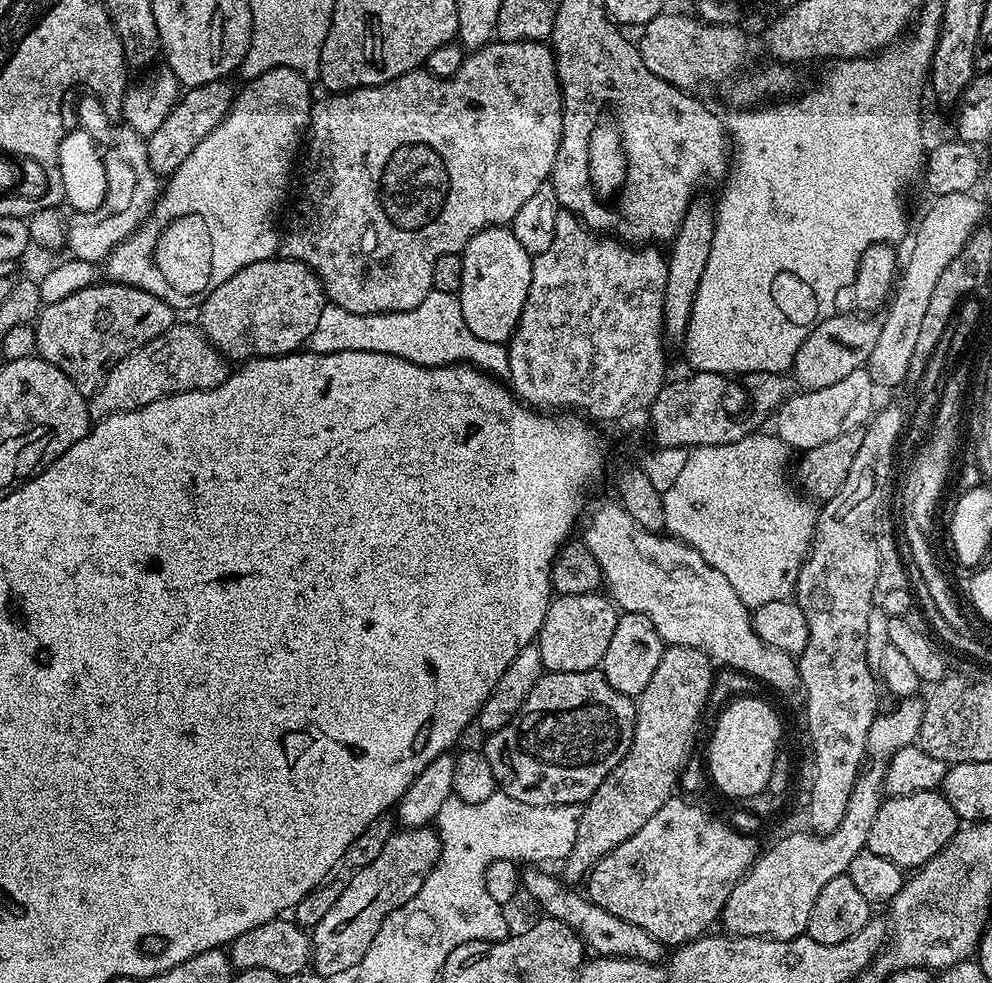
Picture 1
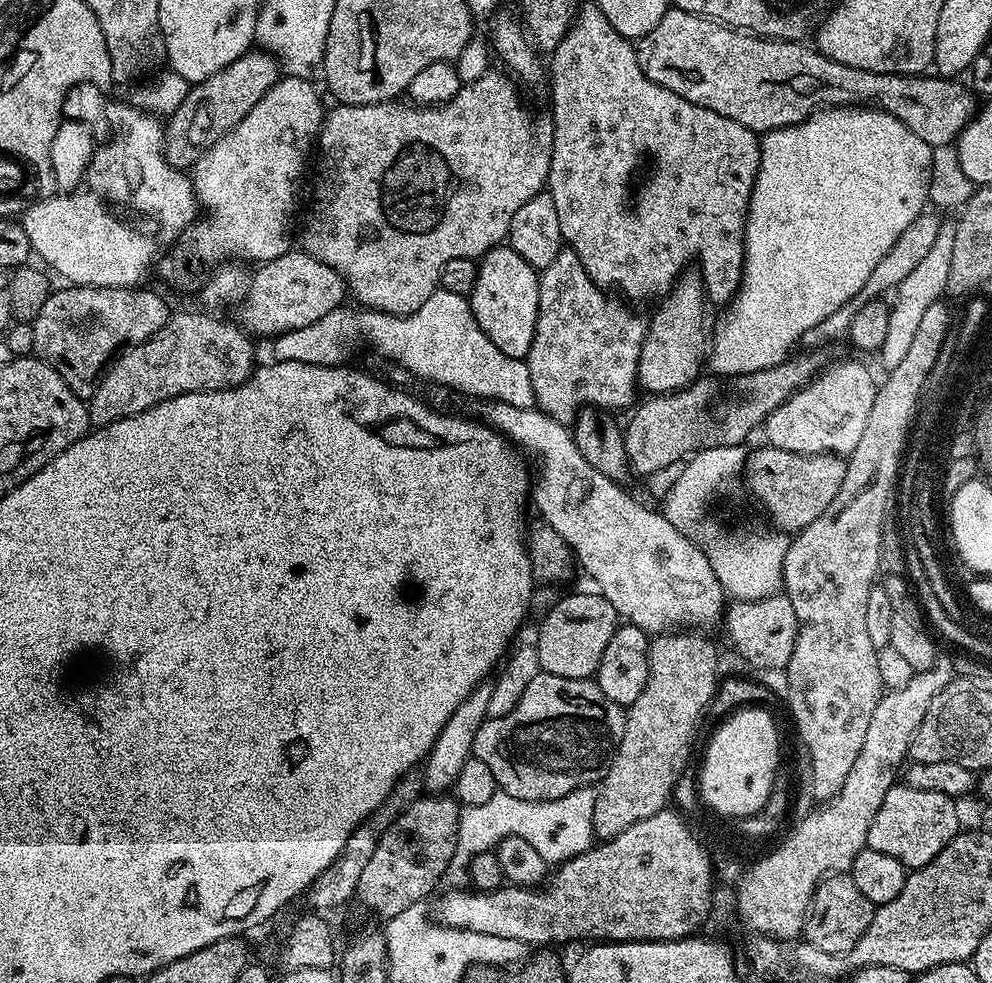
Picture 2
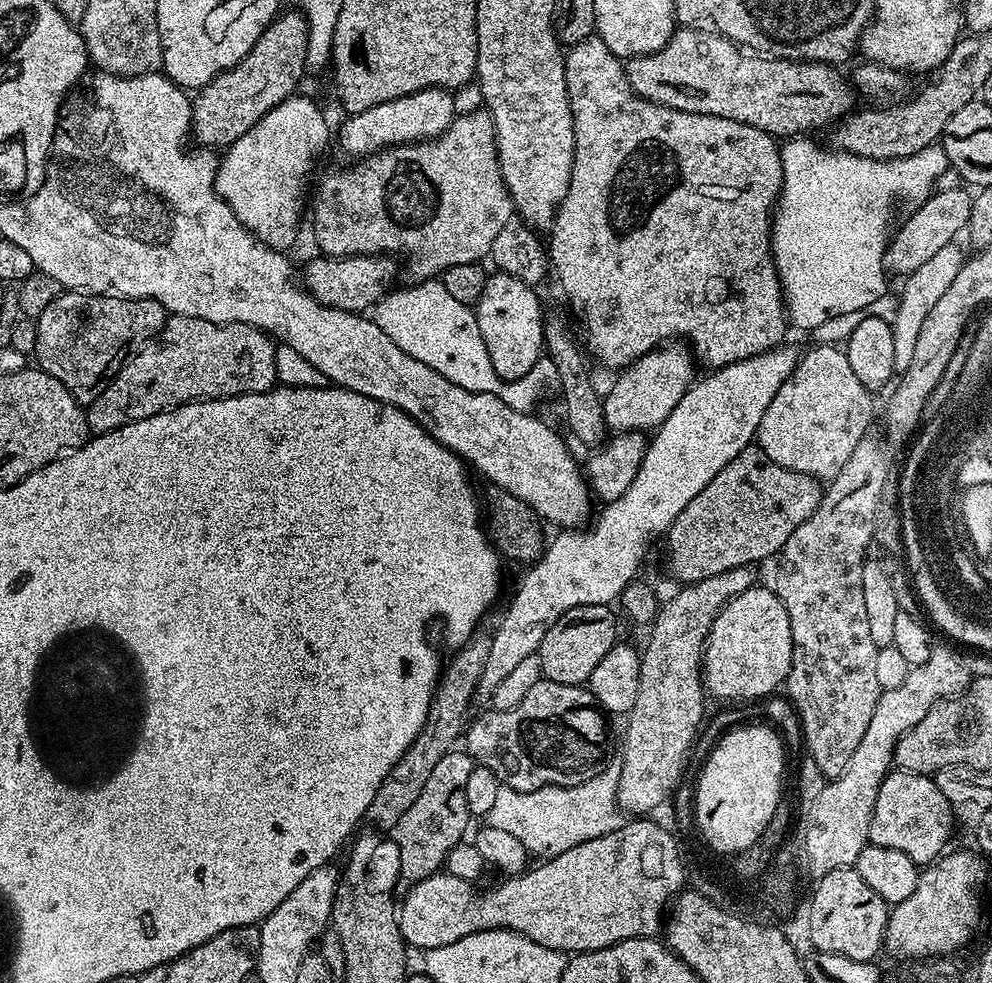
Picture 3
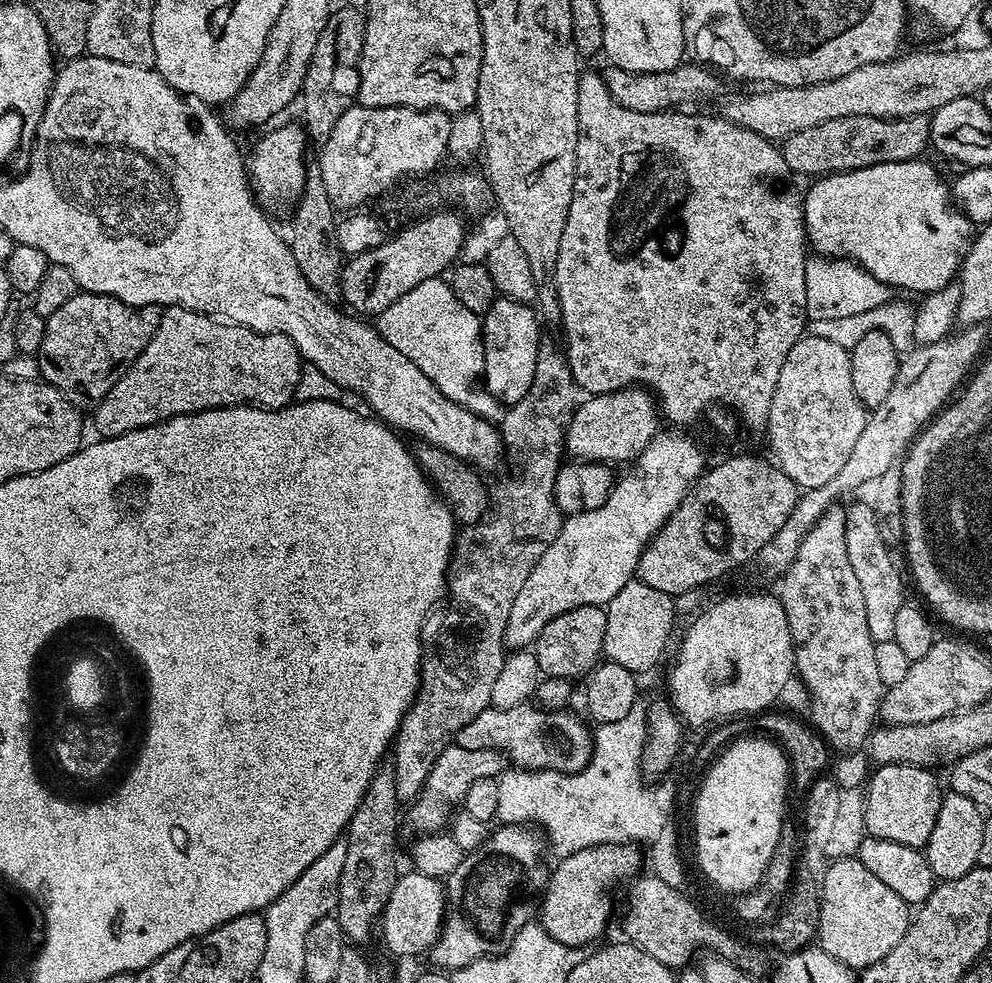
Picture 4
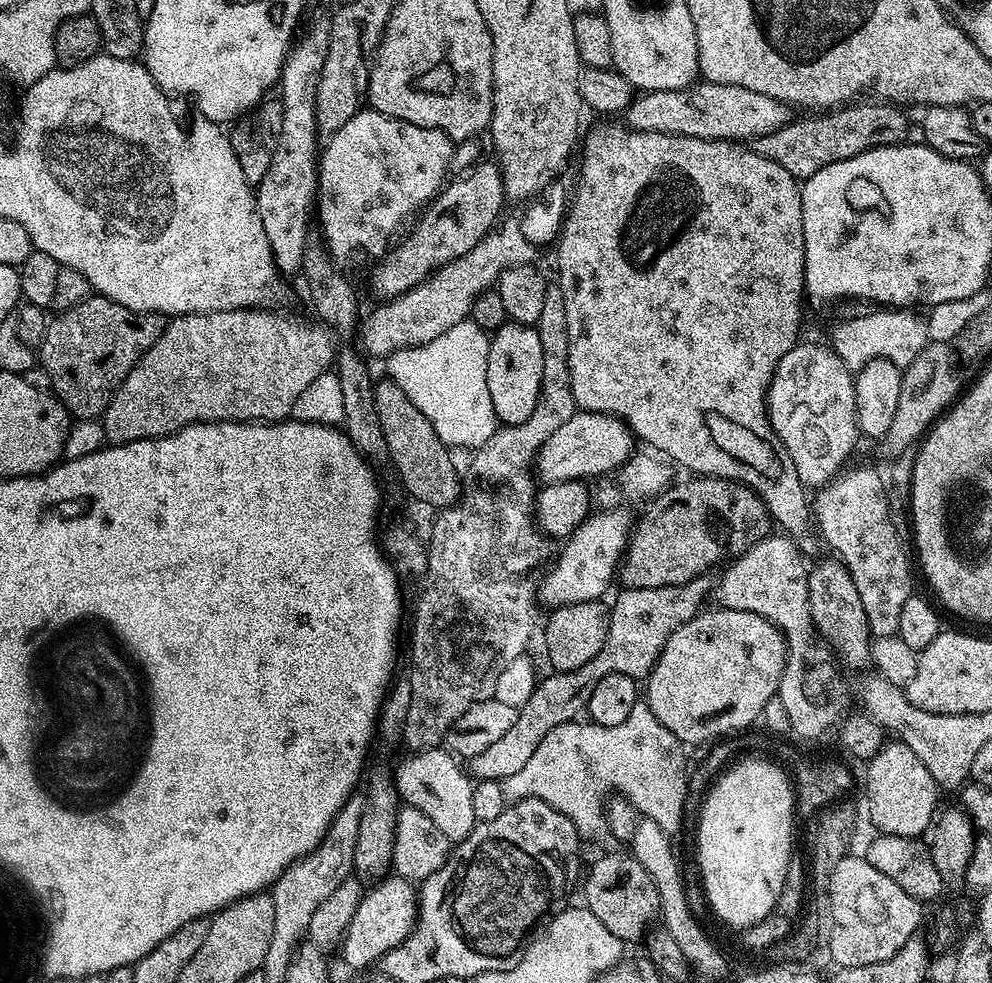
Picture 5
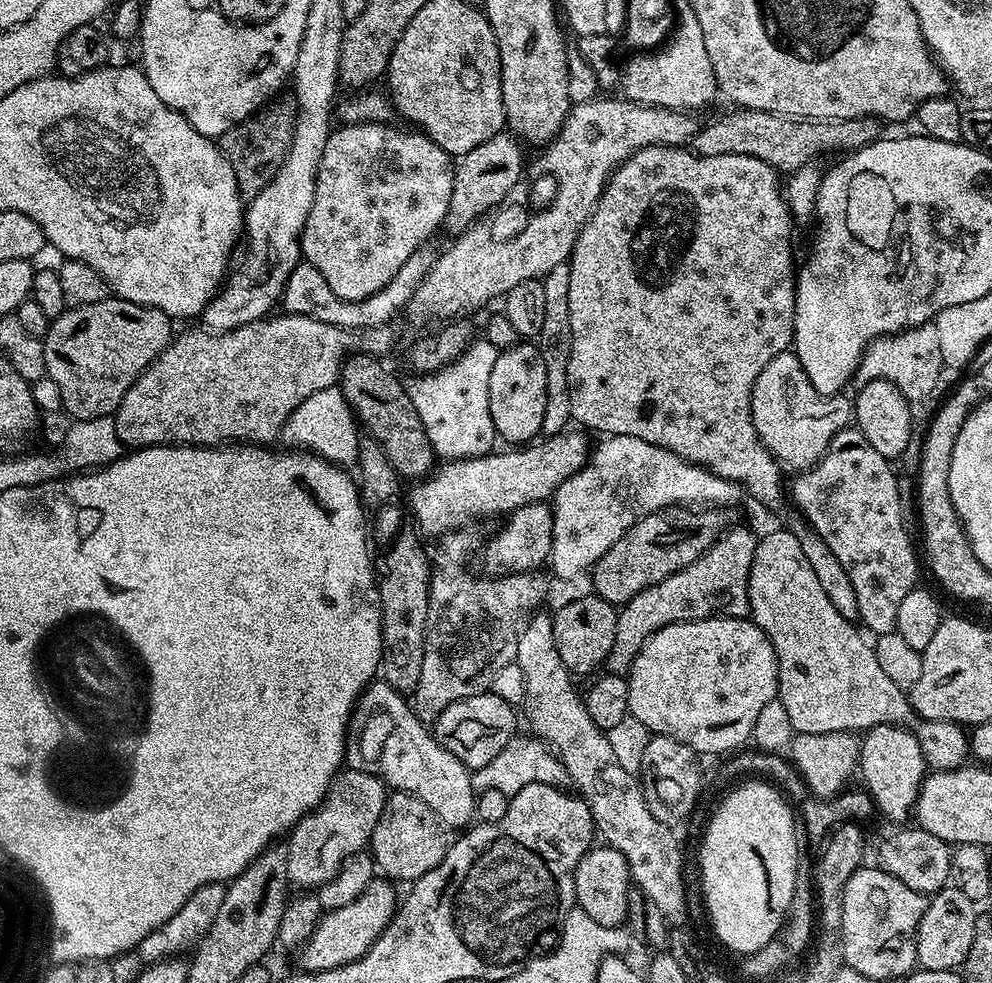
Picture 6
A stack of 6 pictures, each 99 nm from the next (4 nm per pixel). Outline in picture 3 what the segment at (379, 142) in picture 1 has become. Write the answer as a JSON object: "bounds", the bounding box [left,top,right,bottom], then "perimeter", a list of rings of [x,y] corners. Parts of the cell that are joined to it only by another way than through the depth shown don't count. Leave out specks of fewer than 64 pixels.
{"bounds":[310,110,514,281],"perimeter":[[[486,110],[468,113],[465,116],[456,116],[445,132],[430,141],[397,144],[390,148],[381,148],[379,152],[357,159],[349,164],[352,164],[349,168],[344,168],[341,172],[326,177],[321,182],[316,197],[313,200],[311,197],[310,200],[312,236],[316,239],[317,246],[320,247],[317,249],[325,256],[387,256],[389,258],[404,256],[405,262],[408,263],[408,272],[413,276],[411,278],[413,281],[431,280],[439,277],[450,266],[462,266],[462,262],[475,264],[483,261],[491,253],[494,238],[501,232],[502,226],[506,226],[506,222],[510,222],[514,218],[512,199],[508,193],[508,187],[504,184],[496,157],[496,131],[492,125],[492,116]]]}

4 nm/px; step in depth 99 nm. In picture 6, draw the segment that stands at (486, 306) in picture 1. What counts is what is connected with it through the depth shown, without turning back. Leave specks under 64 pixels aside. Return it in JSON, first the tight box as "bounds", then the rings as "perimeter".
{"bounds":[488,342,550,446],"perimeter":[[[521,342],[513,348],[503,349],[496,357],[494,370],[490,370],[488,405],[496,435],[501,441],[509,440],[512,446],[527,445],[541,435],[539,432],[544,428],[544,415],[550,407],[547,396],[549,361],[532,344],[535,343]]]}

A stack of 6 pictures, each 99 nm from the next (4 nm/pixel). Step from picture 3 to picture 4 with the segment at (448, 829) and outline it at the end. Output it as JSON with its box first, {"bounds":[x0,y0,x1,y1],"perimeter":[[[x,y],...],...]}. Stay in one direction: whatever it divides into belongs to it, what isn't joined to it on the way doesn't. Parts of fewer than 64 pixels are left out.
{"bounds":[406,742,506,834],"perimeter":[[[455,742],[449,744],[442,754],[438,754],[438,762],[434,762],[419,796],[407,805],[406,828],[408,824],[409,830],[415,834],[444,832],[453,818],[454,809],[463,801],[466,790],[470,790],[473,782],[487,776],[499,777],[505,768],[506,757],[498,748],[466,750],[466,746],[458,746]]]}

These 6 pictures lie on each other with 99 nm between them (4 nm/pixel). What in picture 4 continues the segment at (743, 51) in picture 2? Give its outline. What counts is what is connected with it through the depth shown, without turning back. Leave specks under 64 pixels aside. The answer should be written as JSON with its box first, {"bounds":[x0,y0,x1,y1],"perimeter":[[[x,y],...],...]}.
{"bounds":[602,62,720,112],"perimeter":[[[689,62],[681,63],[680,67],[675,68],[674,70],[670,70],[669,72],[631,72],[630,70],[622,70],[621,68],[613,68],[611,66],[608,66],[605,67],[606,70],[603,69],[602,75],[612,97],[614,97],[614,99],[616,99],[619,104],[621,104],[622,106],[626,106],[630,110],[638,110],[639,112],[659,112],[661,110],[676,110],[679,109],[681,106],[688,106],[684,104],[696,104],[699,102],[699,100],[708,100],[720,88],[720,80],[718,77],[716,77],[719,75],[717,75],[717,73],[713,71],[713,69],[707,66],[701,66],[699,63],[696,62],[691,62],[692,64],[688,63]]]}

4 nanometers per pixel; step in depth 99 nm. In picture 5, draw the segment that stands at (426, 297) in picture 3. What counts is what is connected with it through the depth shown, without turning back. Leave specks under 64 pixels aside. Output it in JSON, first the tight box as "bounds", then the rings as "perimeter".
{"bounds":[390,318,498,449],"perimeter":[[[469,318],[458,322],[458,326],[446,330],[446,334],[434,338],[434,342],[420,344],[417,348],[400,348],[390,357],[391,363],[396,363],[394,373],[396,383],[404,389],[407,396],[419,403],[420,409],[434,426],[440,441],[453,449],[481,448],[496,433],[498,421],[494,402],[490,402],[490,386],[486,380],[489,347],[489,333],[477,326],[475,320]]]}

